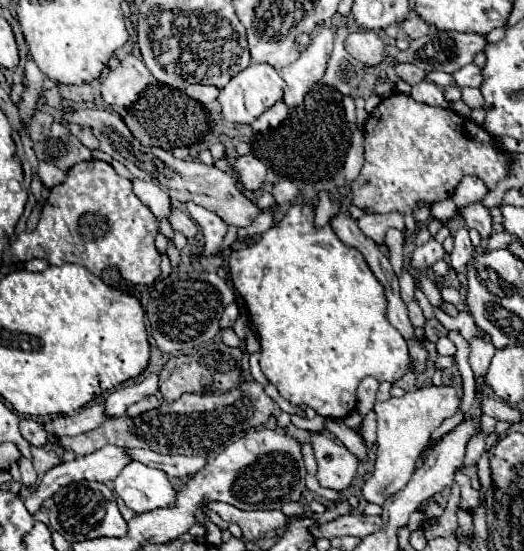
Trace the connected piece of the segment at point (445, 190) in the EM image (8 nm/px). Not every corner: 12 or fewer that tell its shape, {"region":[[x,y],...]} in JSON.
{"region":[[404,94],[364,124],[354,204],[406,214],[506,156],[482,126]]}

